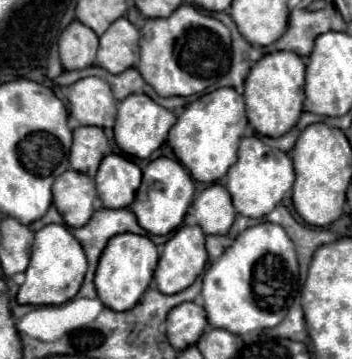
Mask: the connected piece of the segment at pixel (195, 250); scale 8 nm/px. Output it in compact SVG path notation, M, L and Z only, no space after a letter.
M182 225L166 241L160 261L154 271L158 291L174 295L194 283L206 267L208 255L204 249L204 233L198 225Z

